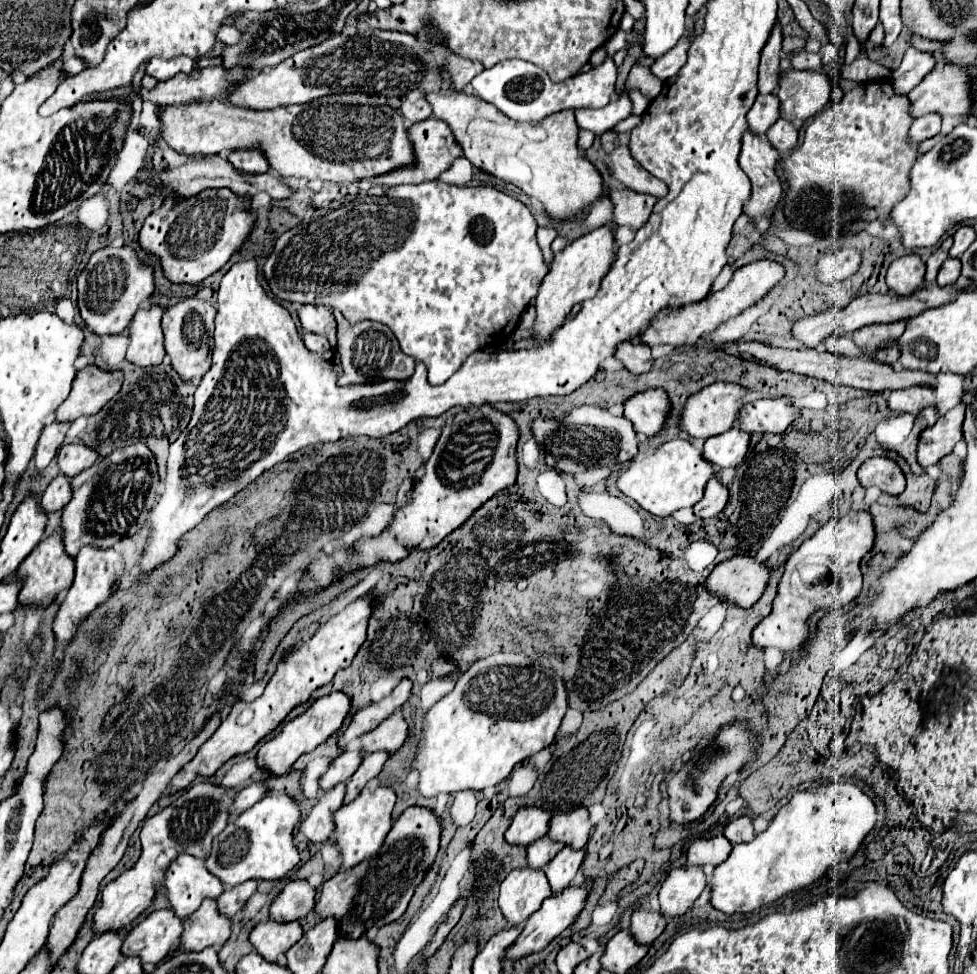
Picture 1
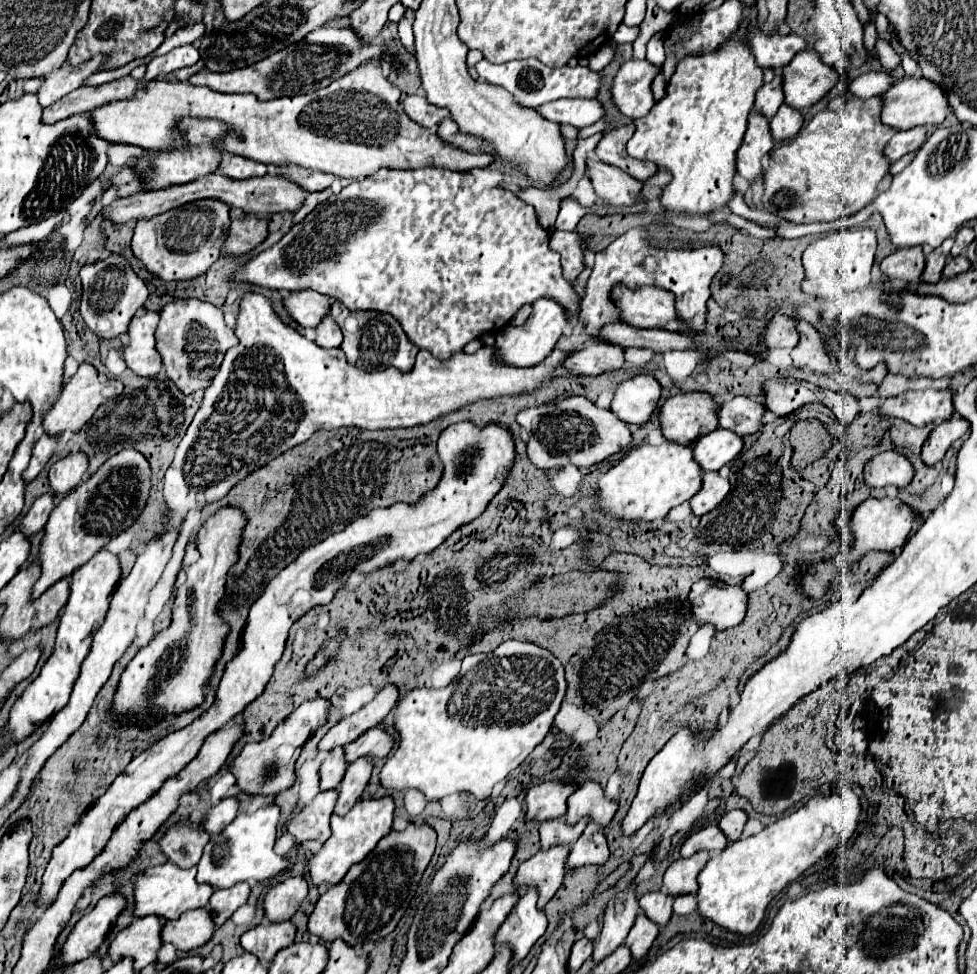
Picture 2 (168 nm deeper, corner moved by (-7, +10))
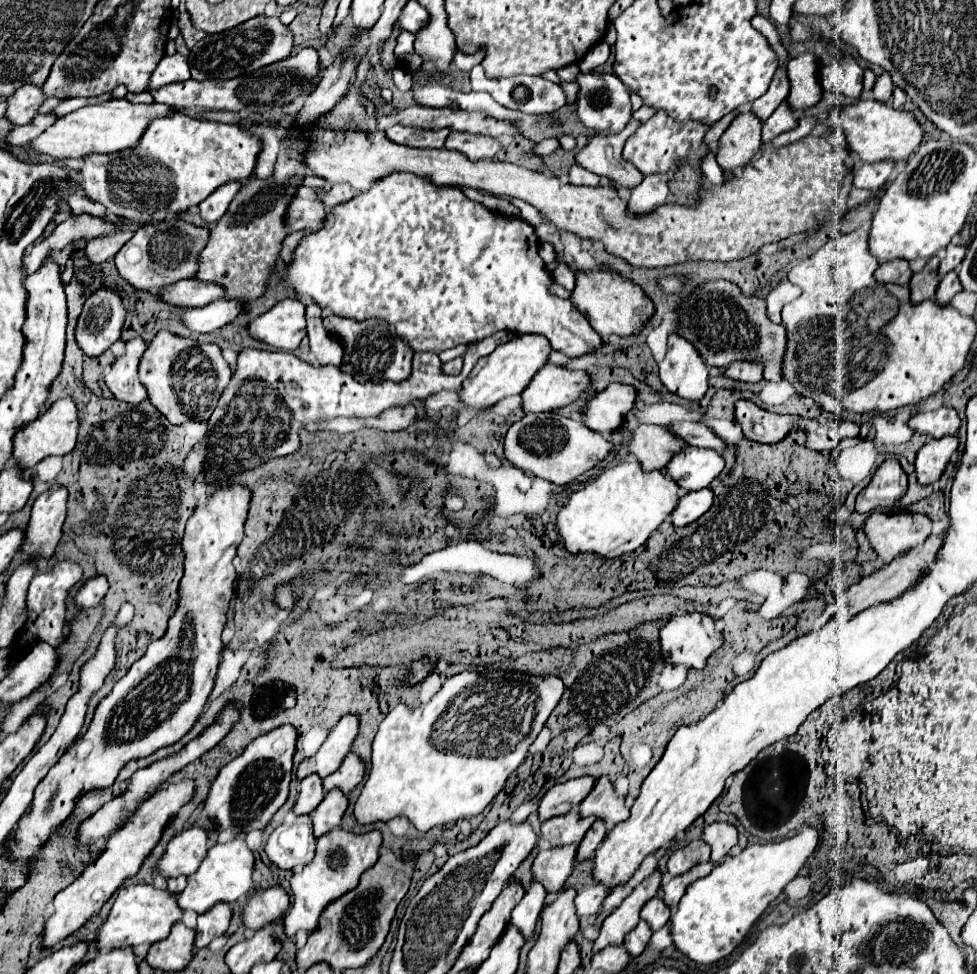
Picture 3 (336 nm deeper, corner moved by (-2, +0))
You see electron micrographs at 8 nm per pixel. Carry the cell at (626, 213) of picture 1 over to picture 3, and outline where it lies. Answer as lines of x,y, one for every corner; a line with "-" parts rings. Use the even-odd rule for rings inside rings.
574,164
570,168
570,184
574,184
574,186
610,186
610,188
614,188
612,180
608,180
604,176
596,176
594,172
582,168
580,164

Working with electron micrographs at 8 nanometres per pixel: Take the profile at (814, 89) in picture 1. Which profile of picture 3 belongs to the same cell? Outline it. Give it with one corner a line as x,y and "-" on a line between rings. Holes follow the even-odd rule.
802,54
792,58
786,66
790,78
790,94
786,104
792,110
808,110
822,98
822,86
818,80
818,60
814,54

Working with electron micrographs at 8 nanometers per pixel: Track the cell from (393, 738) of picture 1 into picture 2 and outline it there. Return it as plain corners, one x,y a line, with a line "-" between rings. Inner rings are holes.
381,726
367,730
365,734
361,734
361,738
357,738
355,742
351,742
349,746
345,746
345,762
351,764
361,756
369,756
369,758
385,758
393,748
393,738
385,734
385,730

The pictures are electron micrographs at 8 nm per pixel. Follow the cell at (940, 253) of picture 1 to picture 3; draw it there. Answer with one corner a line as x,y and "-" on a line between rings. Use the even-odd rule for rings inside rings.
932,256
928,264
924,266
922,272
916,272
910,280
910,292
912,292
912,302
922,302
928,300
936,294
938,288
938,264
940,258

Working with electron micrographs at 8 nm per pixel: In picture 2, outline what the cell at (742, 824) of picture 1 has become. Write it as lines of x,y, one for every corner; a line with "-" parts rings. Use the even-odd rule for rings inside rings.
731,810
719,820
719,830
729,838
729,842
735,842
739,840
745,822
747,822
747,814
743,810

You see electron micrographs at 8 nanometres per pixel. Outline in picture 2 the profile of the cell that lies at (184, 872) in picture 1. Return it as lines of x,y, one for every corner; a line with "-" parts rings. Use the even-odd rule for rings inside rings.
173,862
147,868
143,874
137,876
137,880
133,884
133,896
135,896
133,916
143,918
143,916
155,914
165,920
177,920
187,910
205,908
209,902
209,896
213,894
213,888
207,884
197,884
195,874
197,874
195,866
189,870
183,870
183,868
175,866

